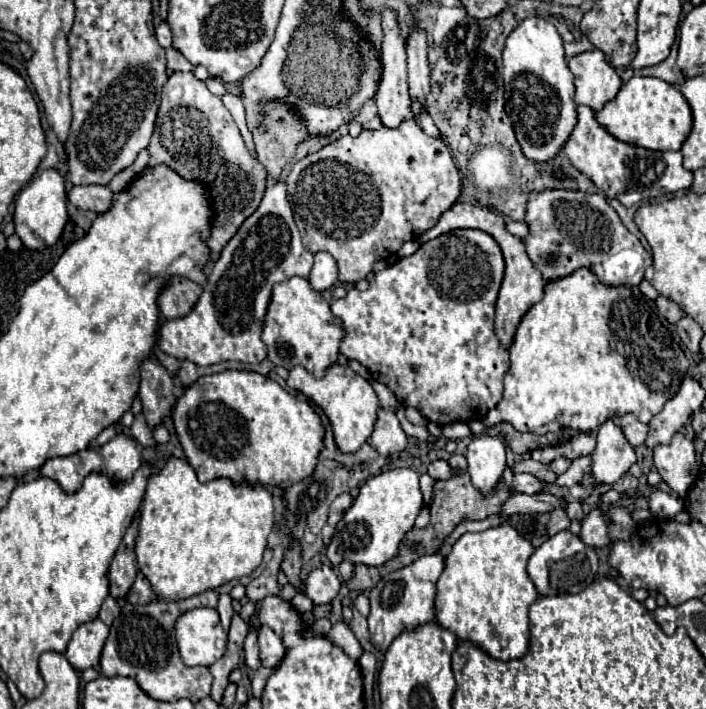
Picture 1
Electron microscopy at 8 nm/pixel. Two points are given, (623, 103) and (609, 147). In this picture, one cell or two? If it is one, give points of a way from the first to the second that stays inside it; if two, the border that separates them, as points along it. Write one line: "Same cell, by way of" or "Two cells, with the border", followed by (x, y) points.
Two cells, with the border (595, 111), (598, 124), (601, 124), (602, 128), (605, 128), (606, 132), (610, 133), (610, 136), (626, 144), (650, 150)

